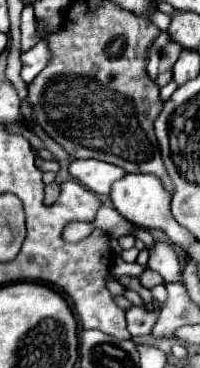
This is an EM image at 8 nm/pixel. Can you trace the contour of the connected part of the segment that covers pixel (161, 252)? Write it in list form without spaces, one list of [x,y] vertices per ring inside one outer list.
[[[156,240],[154,246],[148,248],[148,252],[150,252],[150,260],[148,260],[150,270],[162,274],[166,284],[184,284],[180,256],[172,244],[164,244]]]

